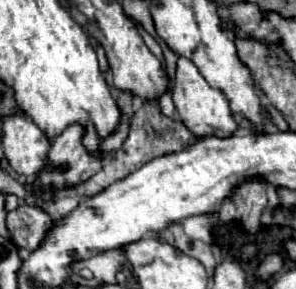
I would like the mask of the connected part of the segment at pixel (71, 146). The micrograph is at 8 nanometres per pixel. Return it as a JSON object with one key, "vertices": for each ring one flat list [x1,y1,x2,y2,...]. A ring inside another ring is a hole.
{"vertices":[[115,91,115,101,117,101,117,107,119,107,119,111,121,111,119,127,117,127,111,135,107,135,105,139,101,139,97,153,91,153,91,151,85,149,85,145,83,145,85,129,81,127,81,123,69,125,61,135,57,135,57,137,53,139,53,149,51,149,51,153,49,153,49,161,51,161,53,165,65,165,67,171,65,171,65,173,57,173,57,171,41,171,41,175,35,179,35,183,37,183,39,187,53,187,53,189,77,187,79,183,83,183,83,181,87,181,91,175,95,175,95,173,103,167,103,163,105,163,105,161,107,161,107,159,123,145,123,141,127,139,127,133,129,133,135,97,133,97,133,93,129,93,129,91]]}

